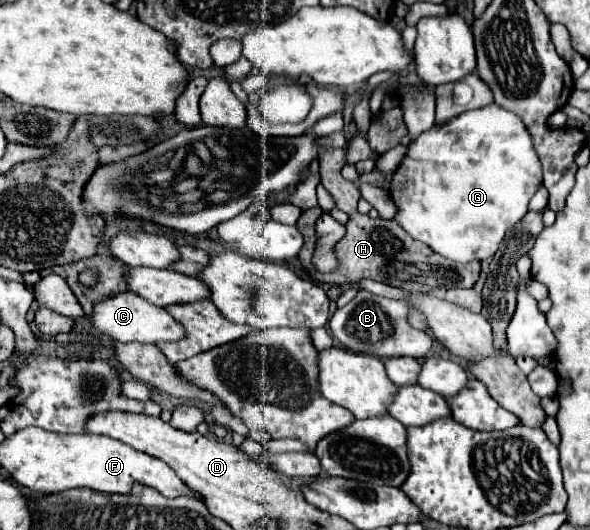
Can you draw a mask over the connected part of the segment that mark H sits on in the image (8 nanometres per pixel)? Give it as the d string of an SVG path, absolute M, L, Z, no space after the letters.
M312 208L303 211L296 223L296 227L300 229L302 237L304 237L304 245L298 253L300 263L308 269L308 273L312 275L312 279L320 281L320 283L356 283L362 277L370 277L374 281L392 285L392 287L400 287L406 289L410 293L426 293L430 289L436 287L472 287L478 279L480 273L480 263L454 263L448 261L444 257L440 257L438 253L434 253L428 245L412 239L400 225L396 225L394 221L386 221L386 219L370 219L368 215L362 215L358 211L350 211L350 218L346 223L346 237L342 241L338 241L338 245L334 247L334 255L338 259L338 269L332 273L320 273L310 265L310 253L314 253L316 247L316 219L318 219L323 211L319 208Z

